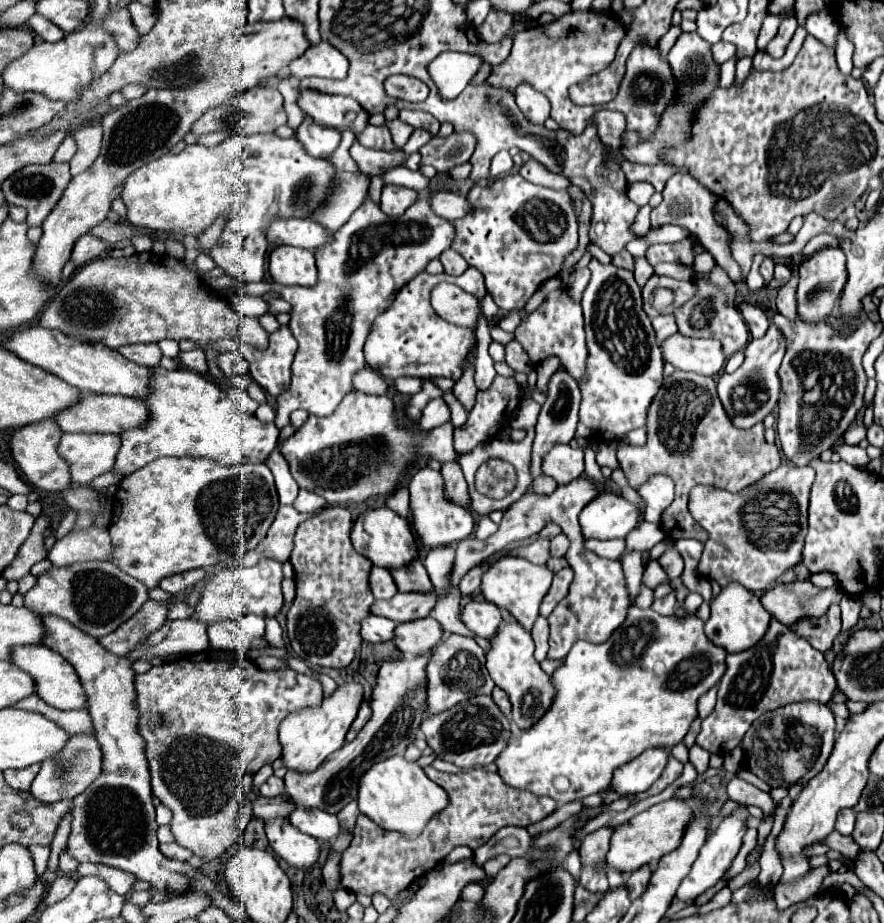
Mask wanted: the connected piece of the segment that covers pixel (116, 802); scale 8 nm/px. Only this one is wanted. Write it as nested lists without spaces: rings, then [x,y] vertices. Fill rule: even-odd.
[[[43,616],[43,620],[47,628],[43,644],[67,658],[67,662],[71,662],[79,674],[87,694],[87,708],[93,718],[97,740],[103,748],[103,774],[73,800],[75,808],[67,852],[77,862],[99,862],[121,868],[169,896],[181,896],[195,890],[193,882],[197,880],[199,870],[189,862],[165,858],[159,852],[149,766],[143,740],[139,732],[135,732],[137,706],[133,686],[135,672],[131,668],[131,660],[111,654],[99,644],[97,638],[91,638],[69,622],[63,622],[63,618]]]

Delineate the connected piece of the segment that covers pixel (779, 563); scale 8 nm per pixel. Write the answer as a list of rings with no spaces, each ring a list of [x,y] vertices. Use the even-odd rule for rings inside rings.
[[[781,464],[739,494],[727,494],[713,486],[695,486],[695,490],[691,490],[691,514],[709,532],[697,564],[697,576],[717,582],[719,586],[737,582],[747,590],[767,590],[777,576],[799,564],[807,536],[807,506],[813,478],[815,470],[811,470],[811,466]],[[773,492],[791,494],[799,510],[797,528],[773,528]]]

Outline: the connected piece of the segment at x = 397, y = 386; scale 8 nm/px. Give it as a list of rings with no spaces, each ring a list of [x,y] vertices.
[[[401,377],[395,380],[394,389],[406,395],[413,395],[422,389],[421,378]]]

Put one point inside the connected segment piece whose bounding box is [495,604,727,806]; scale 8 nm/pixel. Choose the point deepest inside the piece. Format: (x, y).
(612, 700)

